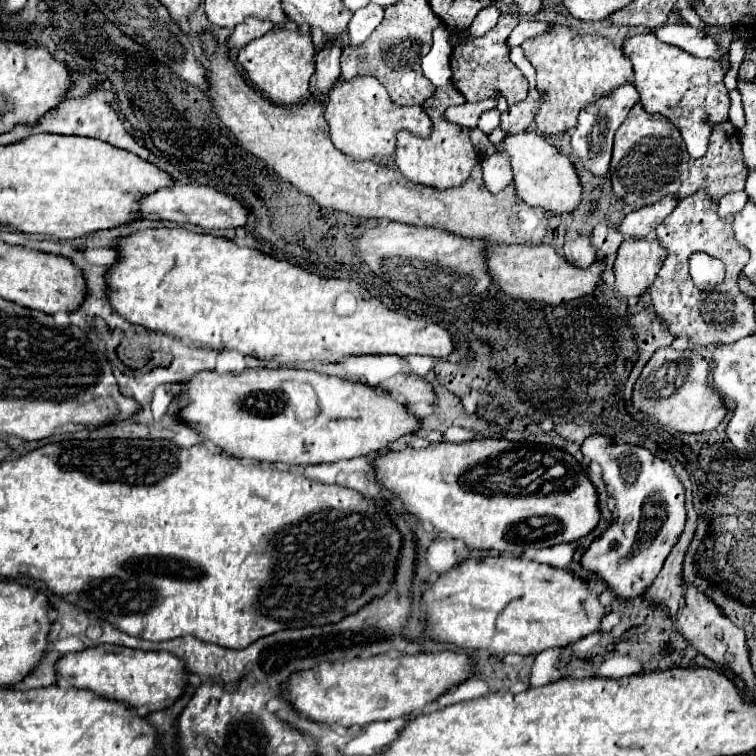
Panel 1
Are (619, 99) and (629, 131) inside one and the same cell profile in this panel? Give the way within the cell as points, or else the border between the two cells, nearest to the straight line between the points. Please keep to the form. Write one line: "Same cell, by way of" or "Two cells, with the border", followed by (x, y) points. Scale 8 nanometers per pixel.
Two cells, with the border (608, 178), (616, 130), (624, 122), (632, 106), (639, 103)

